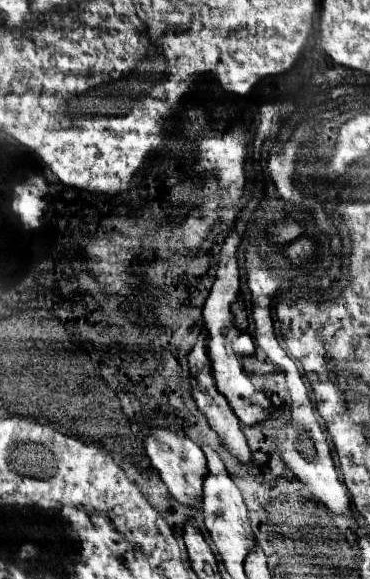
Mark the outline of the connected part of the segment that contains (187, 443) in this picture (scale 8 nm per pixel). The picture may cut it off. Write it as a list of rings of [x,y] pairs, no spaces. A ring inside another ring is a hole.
[[[151,430],[149,436],[145,436],[145,450],[147,456],[151,460],[151,464],[159,470],[161,480],[167,484],[169,494],[189,506],[189,508],[197,508],[201,506],[201,494],[203,494],[203,472],[207,472],[207,464],[205,464],[205,456],[203,450],[191,442],[187,436],[179,436],[171,430]]]

